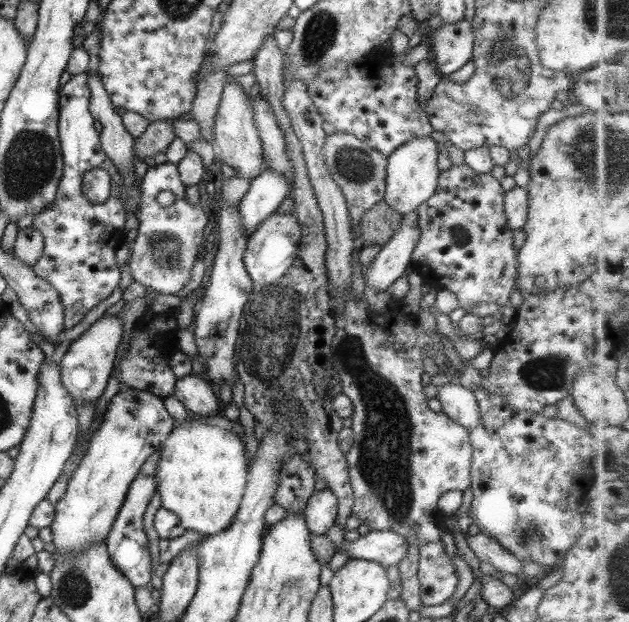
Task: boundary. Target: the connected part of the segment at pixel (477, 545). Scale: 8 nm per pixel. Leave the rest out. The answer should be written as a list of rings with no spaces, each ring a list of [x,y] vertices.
[[[478,533],[474,536],[466,536],[465,542],[479,563],[489,563],[496,571],[520,576],[524,562],[515,559],[511,553],[507,553],[494,538]]]

